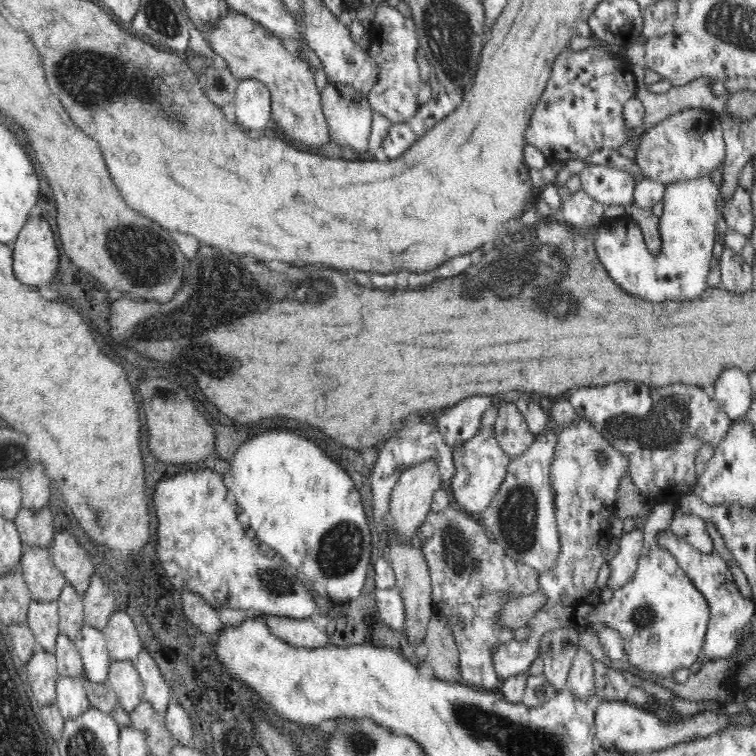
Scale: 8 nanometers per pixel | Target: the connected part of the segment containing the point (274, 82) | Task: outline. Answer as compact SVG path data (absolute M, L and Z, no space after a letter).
M236 11L233 16L224 14L217 25L208 32L206 40L210 48L227 62L238 80L258 79L268 87L271 115L277 128L304 146L320 147L328 143L329 128L320 102L320 90L315 83L314 69L305 58L288 52L279 37L256 24L248 15Z

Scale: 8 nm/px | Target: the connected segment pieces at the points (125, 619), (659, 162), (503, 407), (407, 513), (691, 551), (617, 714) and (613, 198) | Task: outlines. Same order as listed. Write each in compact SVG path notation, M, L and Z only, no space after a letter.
M114 611L103 628L111 660L136 662L143 649L141 634L124 611Z
M687 108L644 130L636 140L636 158L643 177L669 185L684 179L709 176L720 168L727 150L719 114L703 108Z
M507 401L500 404L500 418L493 424L494 436L510 458L520 456L535 439L516 407Z
M426 459L417 465L406 467L400 473L398 482L394 485L389 498L389 512L392 517L391 528L396 531L404 545L419 546L420 540L417 538L417 530L424 522L428 512L431 511L430 503L438 488L441 488L441 478L434 459Z
M669 528L656 534L658 545L676 557L680 568L693 582L693 585L705 596L710 609L708 630L705 634L702 653L709 659L728 658L736 650L740 637L748 629L750 618L755 612L754 602L744 596L736 587L732 572L728 565L715 551L704 554L701 550L690 546L684 539L676 536Z
M601 700L593 707L595 710L595 745L608 749L608 751L626 753L626 755L640 754L645 751L662 751L684 742L720 734L722 730L726 730L728 726L732 725L728 716L710 711L703 711L688 720L670 724L670 722L662 722L656 714L645 712L643 709L623 701Z
M588 164L579 174L581 188L606 206L622 206L634 202L636 179L627 171L607 165Z

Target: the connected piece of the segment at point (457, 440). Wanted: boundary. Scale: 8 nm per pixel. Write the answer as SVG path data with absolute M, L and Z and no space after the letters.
M474 395L439 411L435 421L447 446L454 450L480 430L482 414L494 405L490 395Z

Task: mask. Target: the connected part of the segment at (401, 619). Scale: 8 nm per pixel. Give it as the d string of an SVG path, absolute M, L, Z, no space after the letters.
M398 588L376 589L375 602L382 620L394 630L404 630L406 609Z

